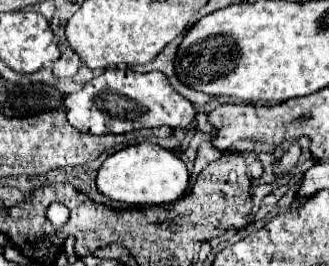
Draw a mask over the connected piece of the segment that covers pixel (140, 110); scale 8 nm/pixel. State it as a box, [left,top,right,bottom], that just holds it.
[63,69,195,135]

